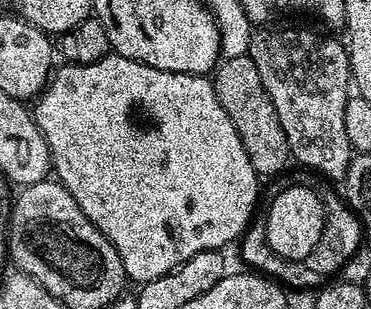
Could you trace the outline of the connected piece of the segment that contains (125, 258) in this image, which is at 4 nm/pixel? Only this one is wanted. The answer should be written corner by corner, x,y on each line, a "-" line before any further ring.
116,54
99,62
66,63
64,67
54,71
44,92
36,97
33,118
45,135
56,179
115,246
130,281
146,284
195,254
215,252
232,240
240,241
253,218
259,177
215,94
212,79
155,70
155,66

